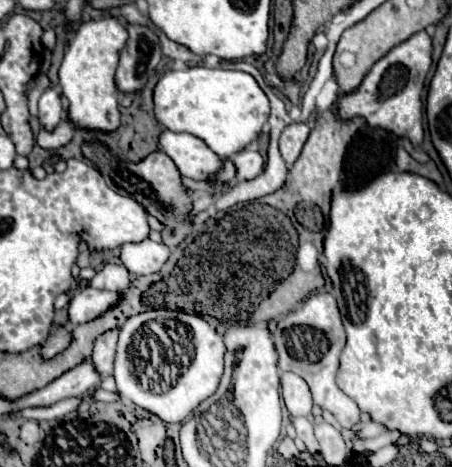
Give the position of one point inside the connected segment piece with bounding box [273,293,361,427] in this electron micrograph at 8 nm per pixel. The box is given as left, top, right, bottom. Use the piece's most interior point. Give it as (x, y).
(315, 357)

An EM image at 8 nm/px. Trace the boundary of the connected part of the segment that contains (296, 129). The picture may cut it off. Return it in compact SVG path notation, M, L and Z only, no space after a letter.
M291 123L281 133L281 137L279 137L279 151L281 151L281 155L283 155L283 159L287 161L289 167L297 161L301 149L303 149L307 137L309 137L309 131L311 129L309 129L307 123Z

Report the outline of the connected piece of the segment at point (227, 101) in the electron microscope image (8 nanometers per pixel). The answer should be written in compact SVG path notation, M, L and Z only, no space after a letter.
M201 65L187 67L183 71L167 71L155 85L153 105L155 105L155 117L163 127L171 131L185 131L185 133L199 137L219 157L231 157L237 151L245 149L253 139L259 137L261 127L269 117L269 99L249 73L209 69Z

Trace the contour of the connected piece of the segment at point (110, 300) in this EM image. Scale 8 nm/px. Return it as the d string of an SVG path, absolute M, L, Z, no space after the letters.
M87 285L87 287L79 289L77 295L71 299L69 311L67 311L69 321L75 325L87 323L87 321L99 317L101 313L105 313L119 299L121 299L121 295L115 291L99 291L99 289L93 289Z

